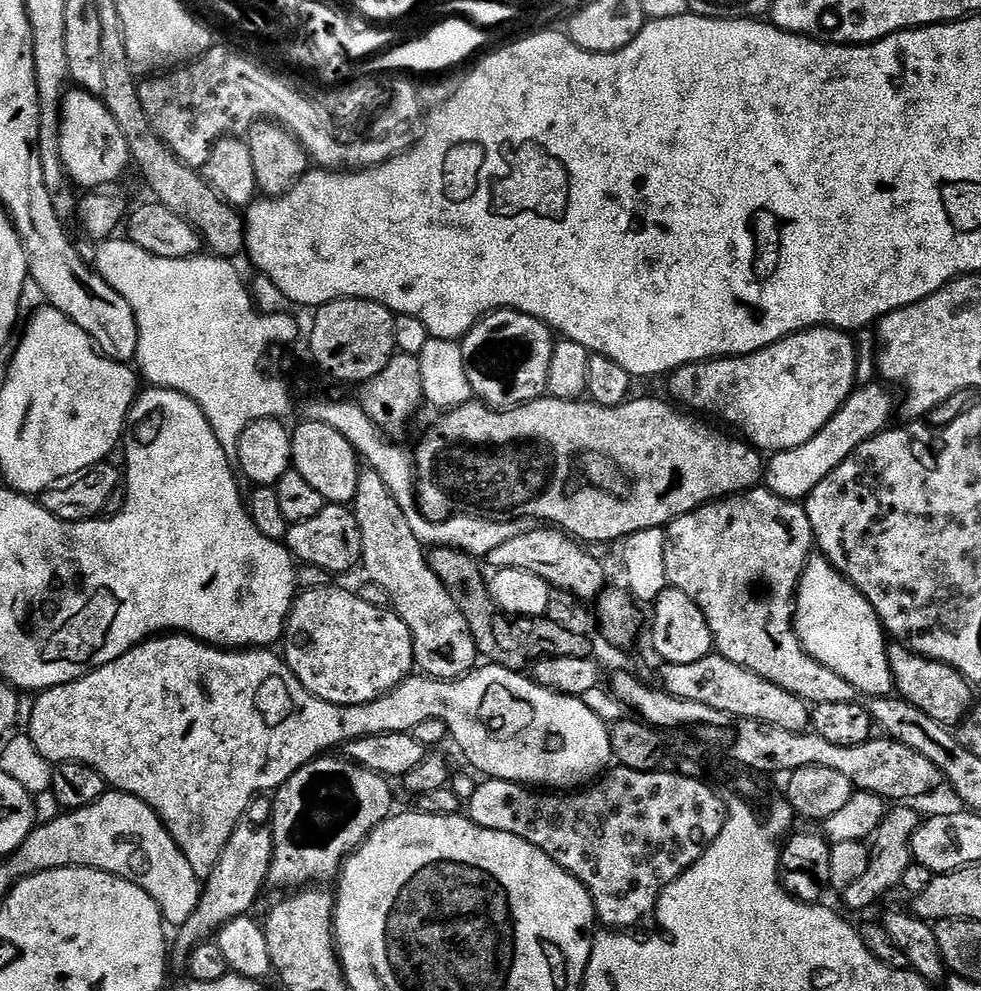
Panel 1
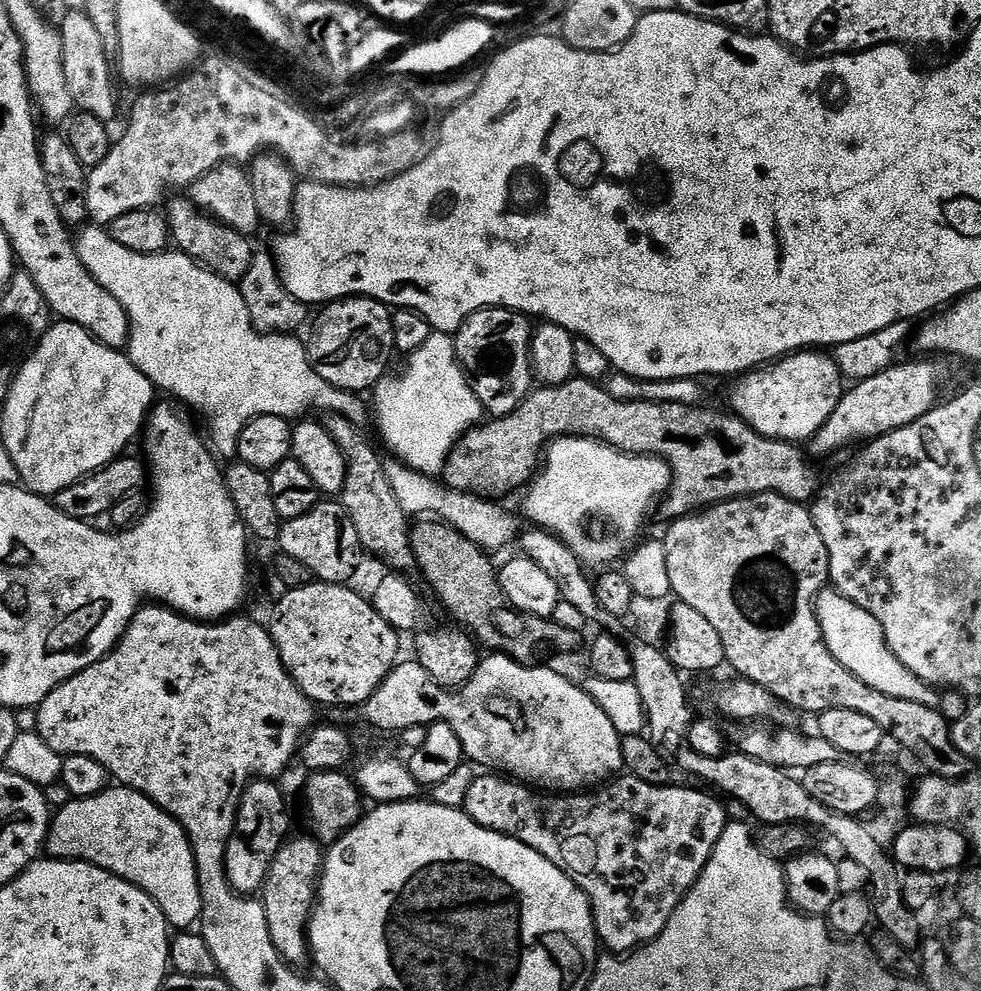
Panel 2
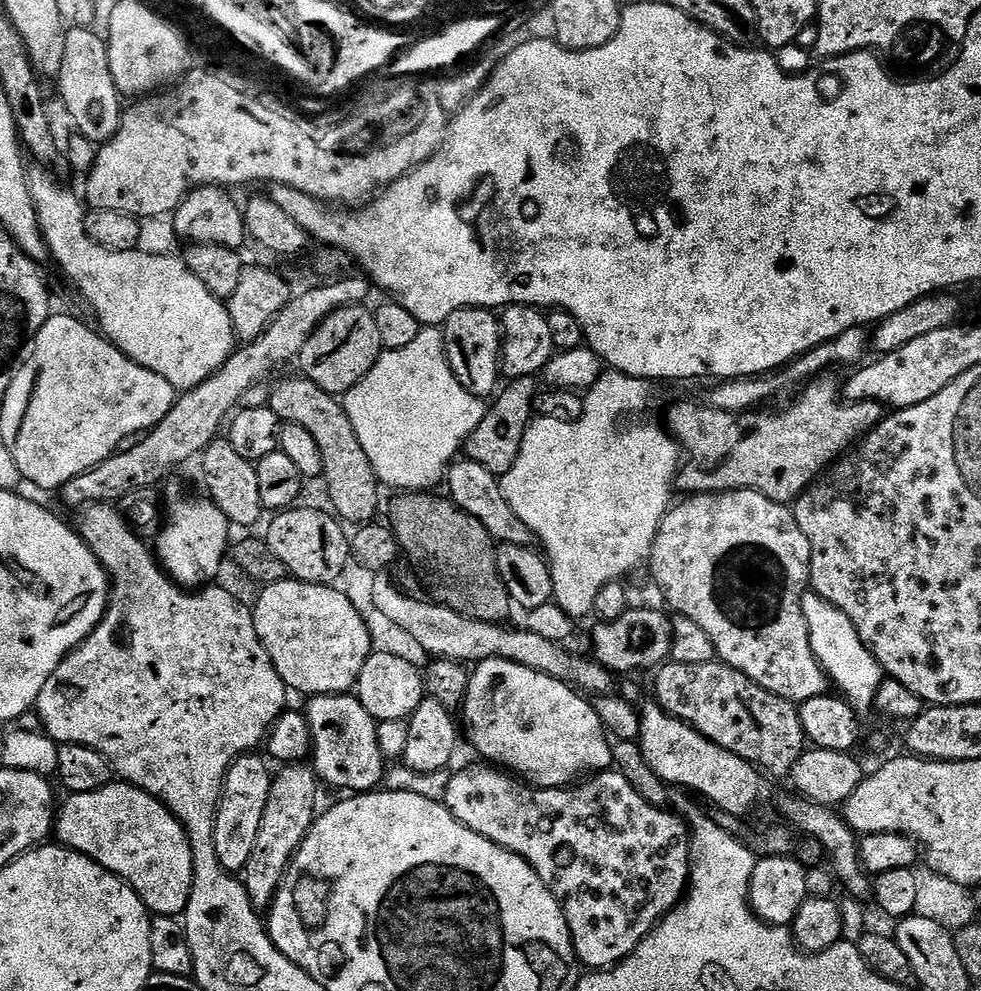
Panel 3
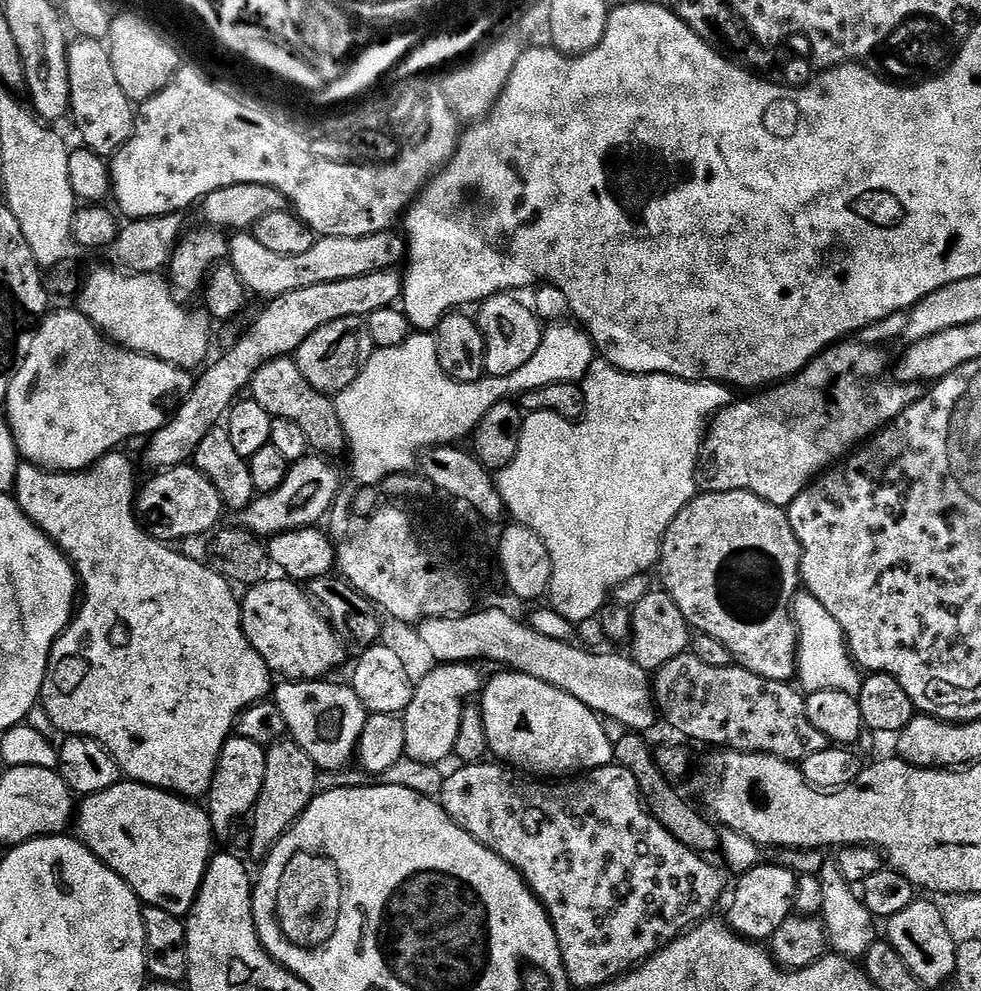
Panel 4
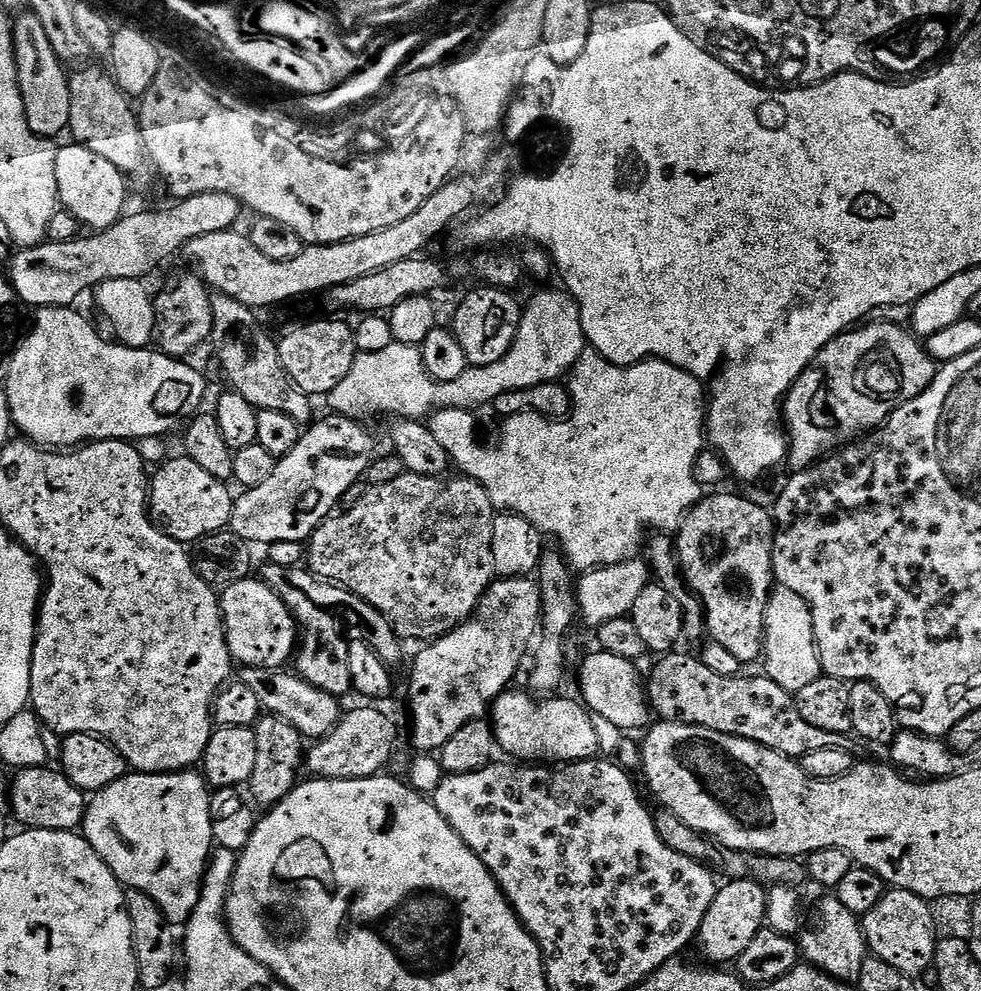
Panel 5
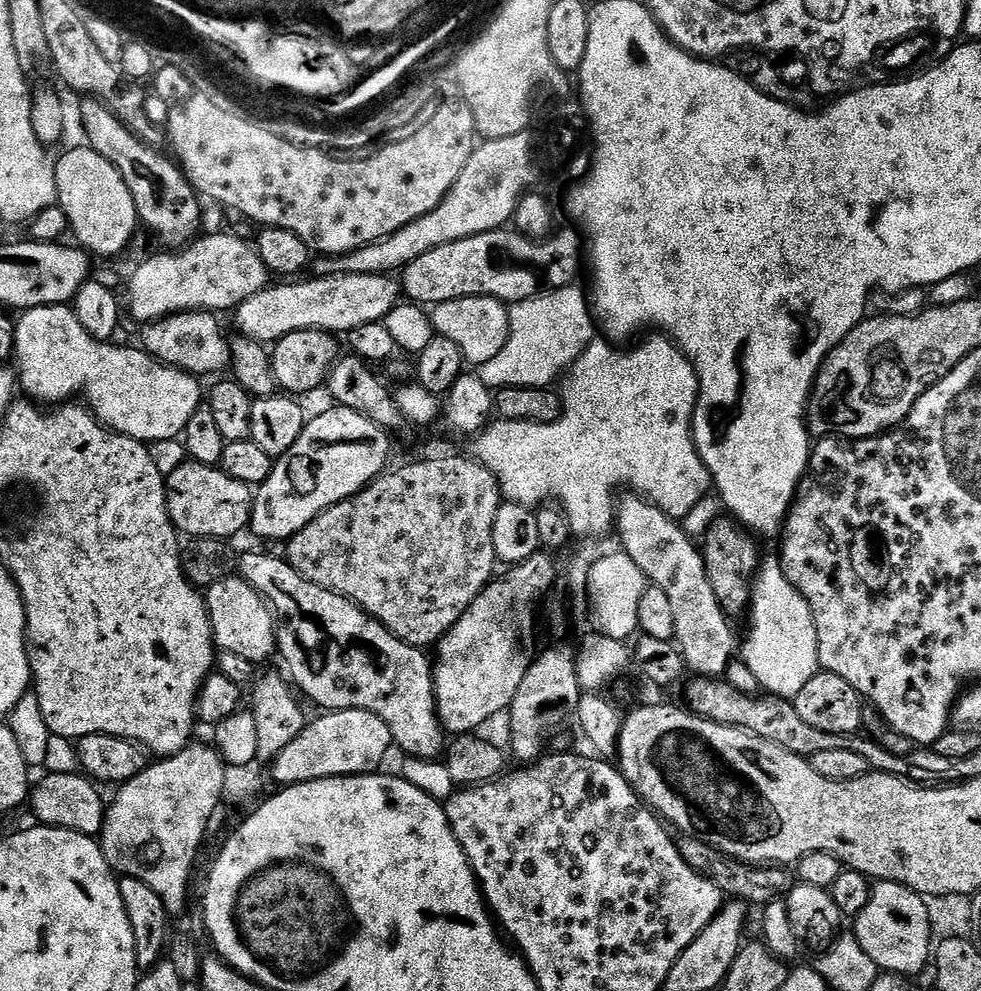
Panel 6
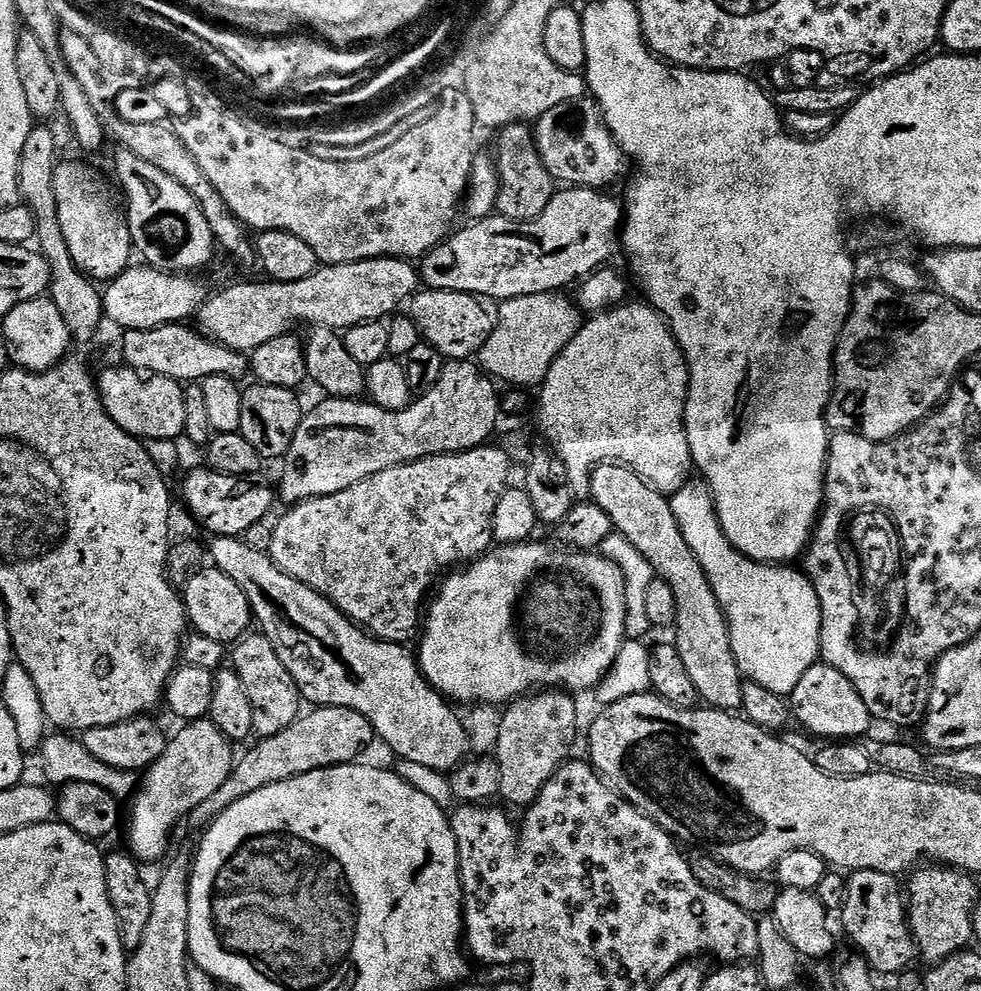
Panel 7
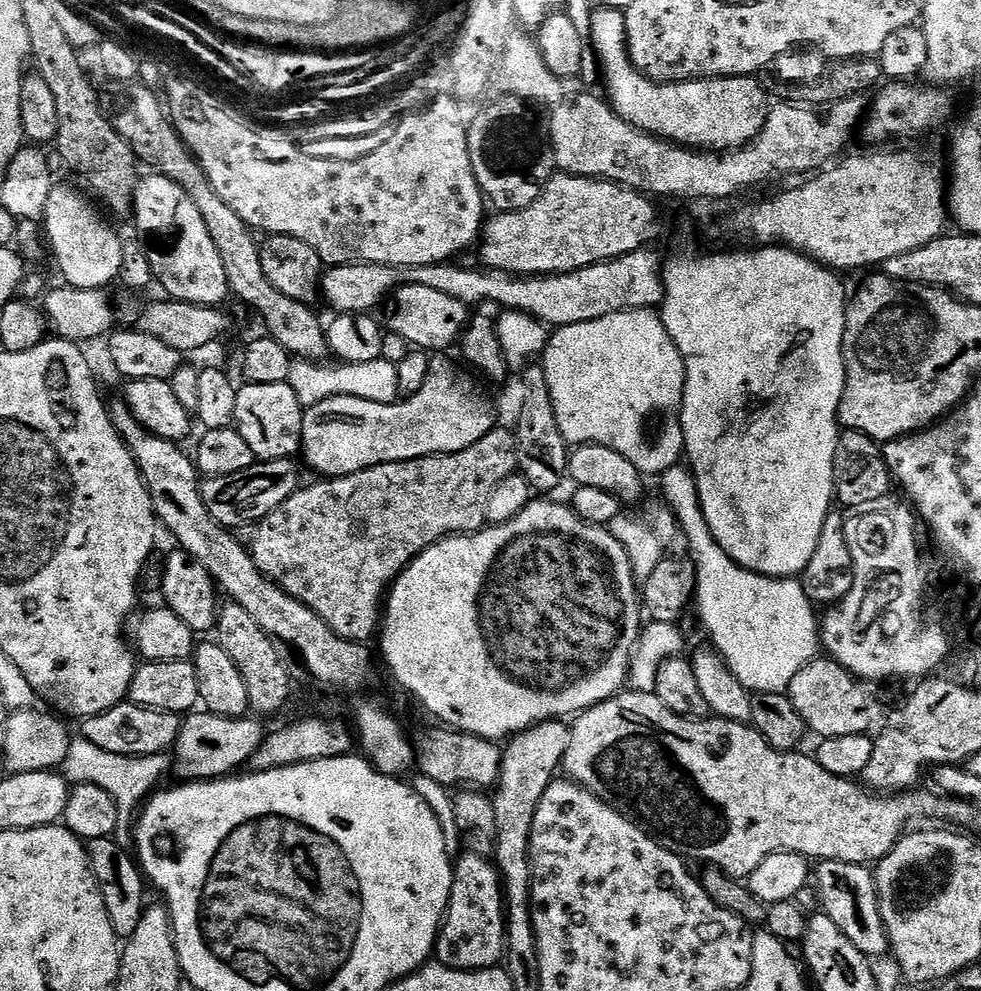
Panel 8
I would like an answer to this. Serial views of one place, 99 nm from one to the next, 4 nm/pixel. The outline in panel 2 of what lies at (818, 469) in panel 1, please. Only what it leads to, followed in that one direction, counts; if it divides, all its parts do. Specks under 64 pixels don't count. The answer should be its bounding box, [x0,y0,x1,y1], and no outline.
[810,359,944,456]

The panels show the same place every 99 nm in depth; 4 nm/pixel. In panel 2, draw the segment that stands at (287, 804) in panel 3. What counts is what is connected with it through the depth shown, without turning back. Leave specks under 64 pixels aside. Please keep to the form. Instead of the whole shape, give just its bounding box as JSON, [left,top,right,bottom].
[258,835,322,966]

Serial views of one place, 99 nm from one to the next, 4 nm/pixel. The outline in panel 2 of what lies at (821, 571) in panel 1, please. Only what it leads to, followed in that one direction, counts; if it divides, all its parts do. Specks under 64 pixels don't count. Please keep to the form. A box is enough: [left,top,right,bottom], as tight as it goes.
[816,590,938,705]

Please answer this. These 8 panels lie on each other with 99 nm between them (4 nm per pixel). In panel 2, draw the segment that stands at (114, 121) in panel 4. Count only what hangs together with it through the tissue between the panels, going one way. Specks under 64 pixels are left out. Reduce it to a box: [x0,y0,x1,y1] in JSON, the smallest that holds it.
[58,10,116,122]

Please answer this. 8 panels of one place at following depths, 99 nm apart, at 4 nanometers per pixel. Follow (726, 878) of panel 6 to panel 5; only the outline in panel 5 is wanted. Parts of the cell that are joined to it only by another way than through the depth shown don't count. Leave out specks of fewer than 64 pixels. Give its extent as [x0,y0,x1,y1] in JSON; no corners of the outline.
[654,810,809,889]

